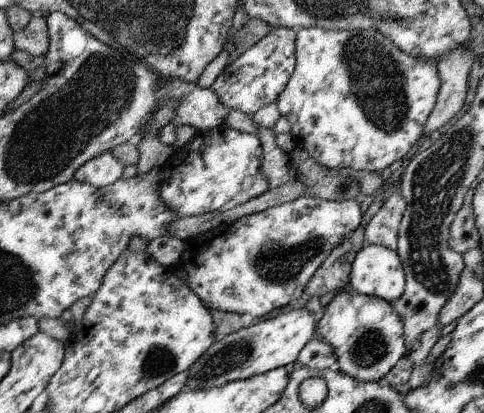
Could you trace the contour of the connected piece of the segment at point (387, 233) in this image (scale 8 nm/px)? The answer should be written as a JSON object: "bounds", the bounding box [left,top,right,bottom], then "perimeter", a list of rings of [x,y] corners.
{"bounds":[363,189,405,251],"perimeter":[[[394,189],[367,223],[363,231],[365,244],[382,244],[395,251],[398,247],[398,226],[405,210],[404,194]]]}

